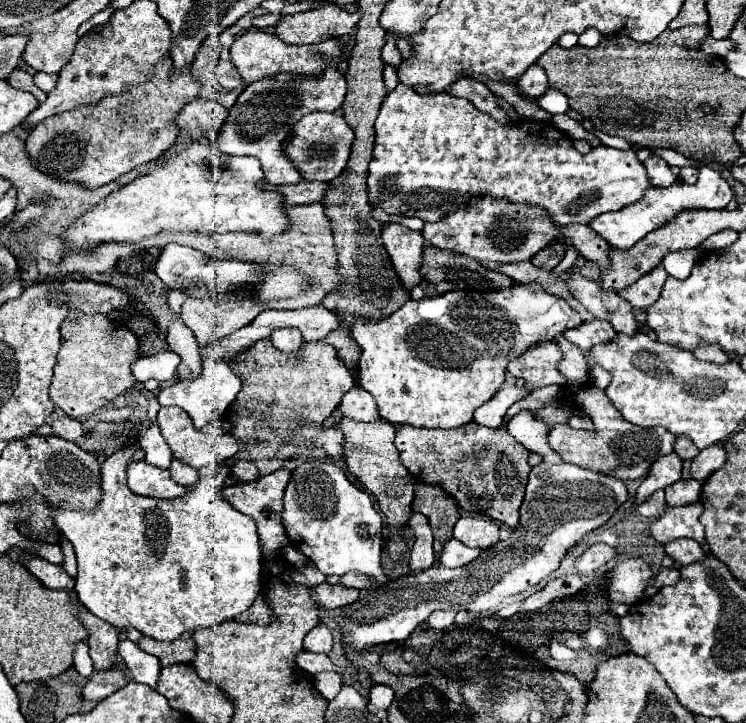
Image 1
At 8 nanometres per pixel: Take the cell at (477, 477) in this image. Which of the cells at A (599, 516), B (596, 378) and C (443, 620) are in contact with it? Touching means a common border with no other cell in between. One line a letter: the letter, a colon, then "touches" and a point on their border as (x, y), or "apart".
A: touches (522, 499)
B: apart
C: apart

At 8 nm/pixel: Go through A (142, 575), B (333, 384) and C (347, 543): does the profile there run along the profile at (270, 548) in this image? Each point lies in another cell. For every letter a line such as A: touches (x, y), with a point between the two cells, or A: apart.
A: touches (246, 515)
B: touches (272, 472)
C: touches (283, 509)

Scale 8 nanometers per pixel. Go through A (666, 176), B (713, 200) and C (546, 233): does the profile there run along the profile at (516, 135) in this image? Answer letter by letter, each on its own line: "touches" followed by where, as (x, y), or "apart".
A: touches (646, 173)
B: touches (621, 207)
C: touches (513, 202)

